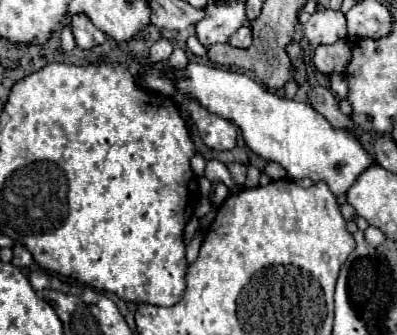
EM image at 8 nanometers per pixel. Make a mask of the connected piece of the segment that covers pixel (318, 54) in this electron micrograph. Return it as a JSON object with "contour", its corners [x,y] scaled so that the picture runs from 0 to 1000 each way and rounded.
{"contour":[[[854,116],[839,134],[804,134],[788,164],[788,194],[814,224],[869,218],[884,182],[884,134],[874,116]]]}

